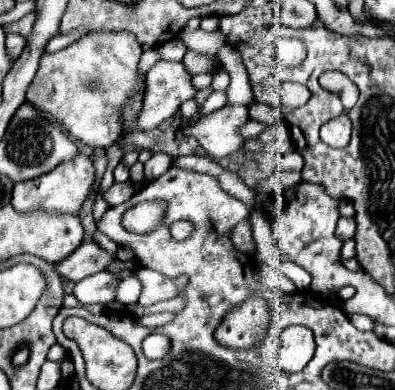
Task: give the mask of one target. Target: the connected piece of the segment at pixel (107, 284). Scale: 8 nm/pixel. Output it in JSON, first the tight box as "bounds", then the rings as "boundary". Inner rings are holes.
{"bounds":[73,271,117,305],"boundary":[[[101,271],[97,275],[91,275],[83,281],[79,281],[75,285],[75,291],[73,295],[83,303],[83,305],[89,305],[89,303],[109,303],[115,299],[115,291],[117,291],[117,275],[115,273],[109,273],[109,271]]]}

